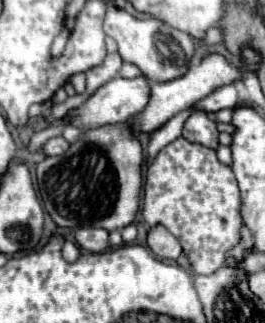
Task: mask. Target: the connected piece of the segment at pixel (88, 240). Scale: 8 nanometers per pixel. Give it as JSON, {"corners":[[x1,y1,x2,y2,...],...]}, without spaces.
{"corners":[[77,228,77,244,87,252,105,252,109,248,109,232,103,228]]}

